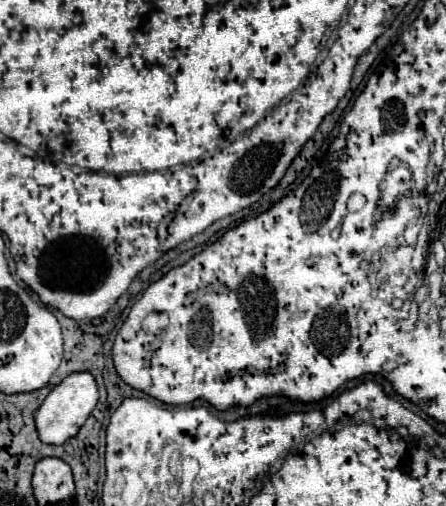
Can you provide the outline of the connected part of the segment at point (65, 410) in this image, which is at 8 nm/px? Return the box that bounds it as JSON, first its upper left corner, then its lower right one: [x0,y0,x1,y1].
[35,372,99,446]

